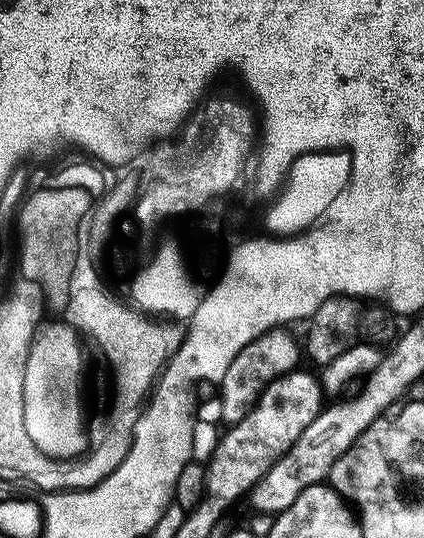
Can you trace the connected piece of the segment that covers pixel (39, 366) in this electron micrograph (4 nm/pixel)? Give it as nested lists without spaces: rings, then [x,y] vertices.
[[[39,325],[24,370],[24,426],[36,448],[50,458],[69,460],[81,450],[77,395],[78,351],[73,335],[63,327]]]

